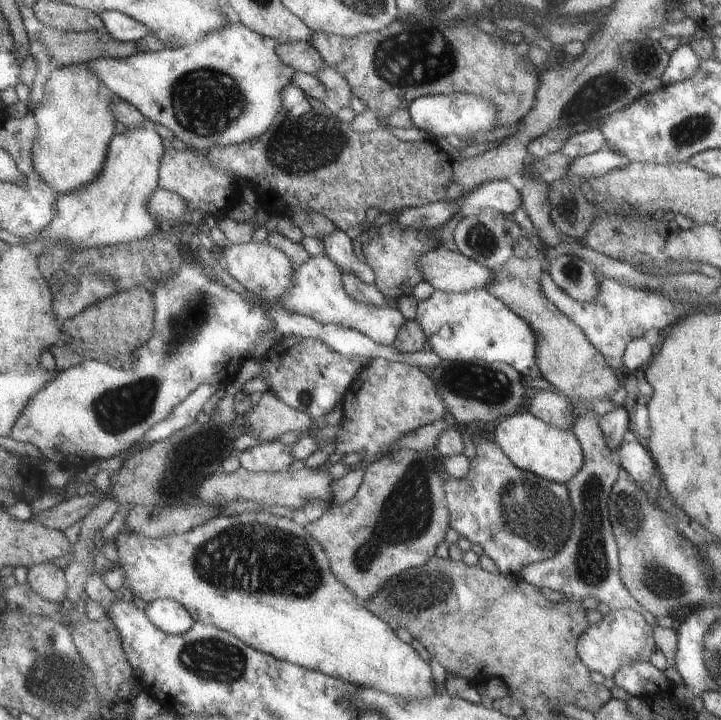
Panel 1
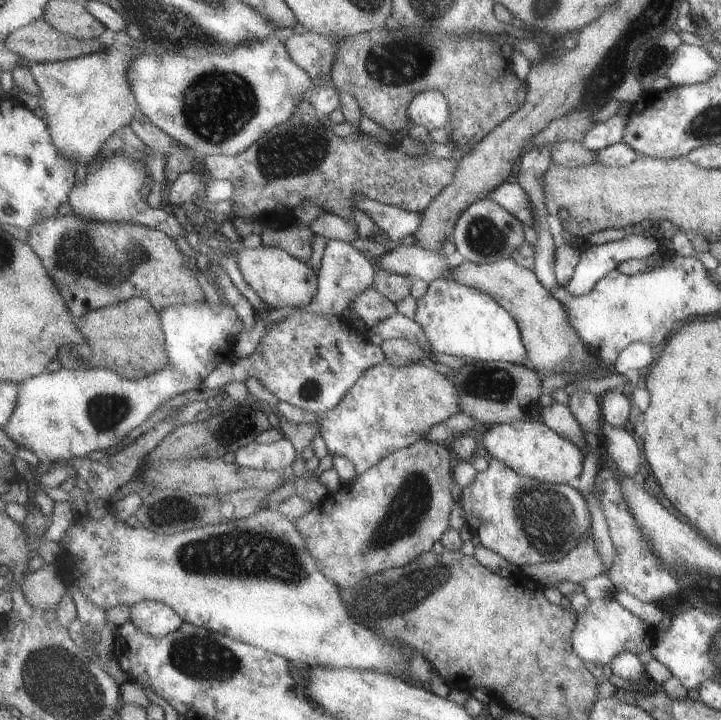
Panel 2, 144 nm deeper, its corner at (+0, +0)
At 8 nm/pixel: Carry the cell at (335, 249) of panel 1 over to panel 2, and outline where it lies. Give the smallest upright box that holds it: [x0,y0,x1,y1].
[233,240,377,360]

